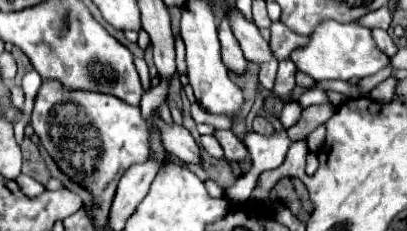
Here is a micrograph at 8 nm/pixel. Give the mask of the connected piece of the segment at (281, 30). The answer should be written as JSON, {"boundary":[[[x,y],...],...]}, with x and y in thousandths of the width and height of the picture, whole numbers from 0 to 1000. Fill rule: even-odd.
{"boundary":[[[673,95],[663,113],[663,139],[668,139],[668,156],[663,156],[663,208],[668,208],[678,260],[708,260],[713,225],[722,225],[722,208],[737,208],[737,199],[757,190],[752,156],[722,147],[693,95]]]}

